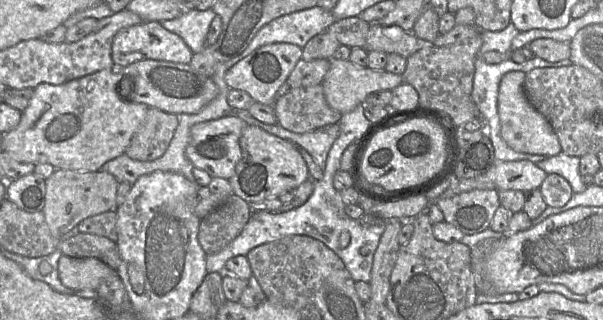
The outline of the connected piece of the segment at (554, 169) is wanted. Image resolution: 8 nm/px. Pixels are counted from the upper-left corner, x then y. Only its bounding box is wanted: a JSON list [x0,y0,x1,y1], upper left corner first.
[536,151,586,193]

